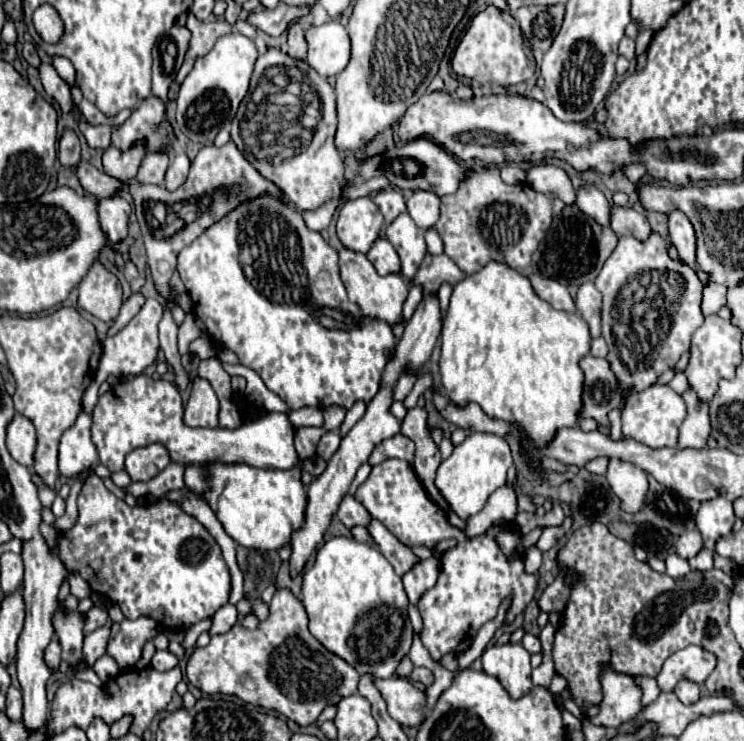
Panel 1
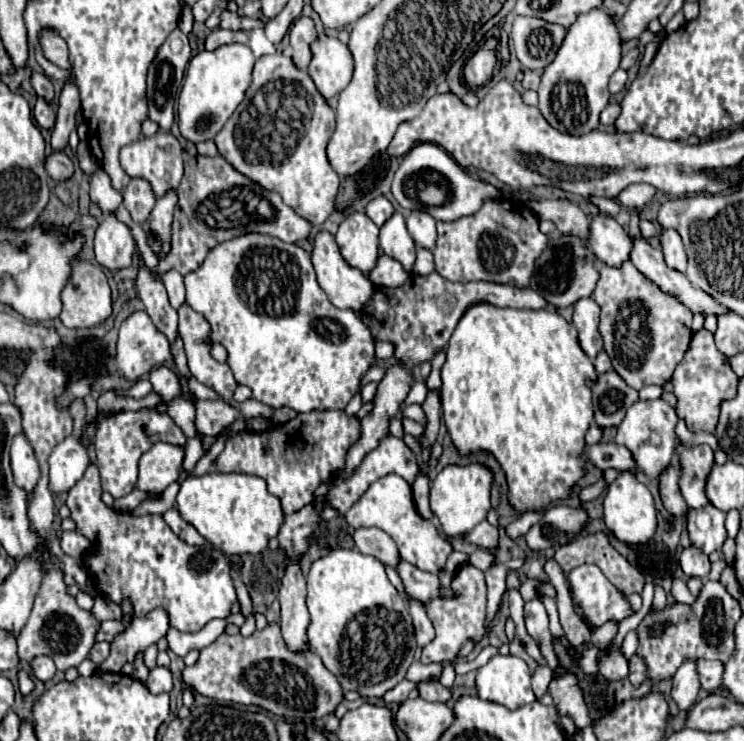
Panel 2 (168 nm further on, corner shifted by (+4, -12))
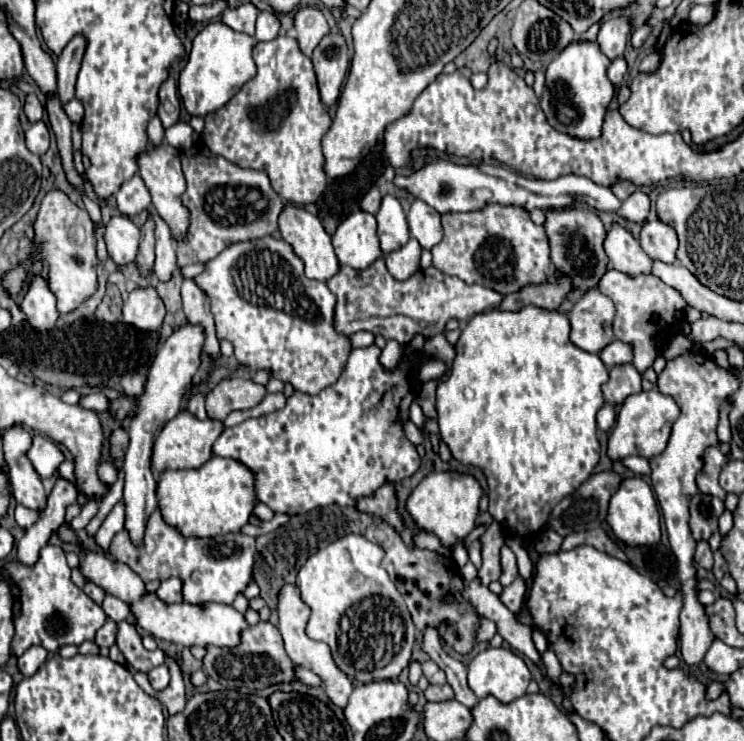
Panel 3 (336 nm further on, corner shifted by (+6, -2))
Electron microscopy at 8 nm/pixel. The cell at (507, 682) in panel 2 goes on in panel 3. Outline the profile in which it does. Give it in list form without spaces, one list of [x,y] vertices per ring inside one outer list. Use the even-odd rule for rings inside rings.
[[[490,646],[484,652],[476,654],[472,658],[472,662],[468,664],[468,686],[472,688],[472,692],[478,698],[494,696],[500,702],[508,704],[508,702],[526,694],[526,688],[528,688],[530,680],[532,680],[532,676],[530,676],[528,666],[524,664],[524,660],[508,648],[492,648]]]

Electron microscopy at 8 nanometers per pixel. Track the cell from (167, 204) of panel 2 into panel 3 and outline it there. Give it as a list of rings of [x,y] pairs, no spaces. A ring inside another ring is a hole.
[[[150,208],[150,216],[156,224],[156,264],[154,264],[154,274],[160,278],[160,280],[168,280],[176,270],[178,270],[178,264],[176,264],[176,252],[174,252],[174,236],[172,236],[172,230],[170,226],[160,218],[160,214],[156,210]]]

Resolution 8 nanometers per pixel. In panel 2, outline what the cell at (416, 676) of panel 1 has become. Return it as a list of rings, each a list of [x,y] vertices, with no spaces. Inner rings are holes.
[[[420,682],[420,696],[428,702],[448,702],[452,698],[452,690],[442,686],[440,682]]]

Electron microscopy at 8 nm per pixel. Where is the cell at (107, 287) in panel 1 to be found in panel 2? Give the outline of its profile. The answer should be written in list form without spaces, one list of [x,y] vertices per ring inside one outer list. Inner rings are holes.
[[[72,260],[70,280],[62,290],[62,314],[60,320],[66,328],[90,328],[104,322],[112,314],[112,296],[108,280],[100,266],[94,266],[86,260]]]

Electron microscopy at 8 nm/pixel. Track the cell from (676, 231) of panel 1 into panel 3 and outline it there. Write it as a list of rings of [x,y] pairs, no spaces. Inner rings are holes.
[[[646,220],[640,232],[640,244],[650,258],[662,260],[666,264],[676,264],[678,238],[676,238],[676,230],[668,226],[666,222],[662,220],[648,222]]]

